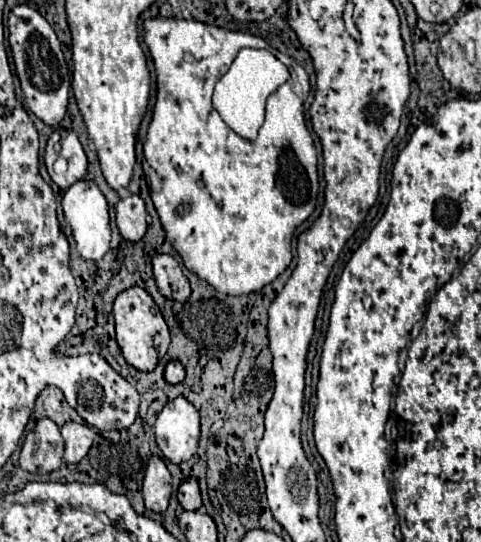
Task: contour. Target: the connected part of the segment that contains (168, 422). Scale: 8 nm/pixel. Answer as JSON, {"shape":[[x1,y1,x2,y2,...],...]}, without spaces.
{"shape":[[176,397,174,401,166,403,166,407,156,417,154,435,156,445,170,463,180,465,188,461,198,449,200,437,198,411,188,399]]}

